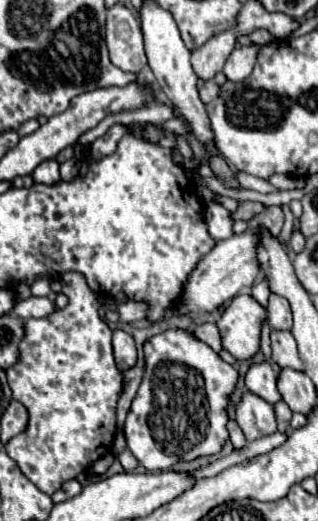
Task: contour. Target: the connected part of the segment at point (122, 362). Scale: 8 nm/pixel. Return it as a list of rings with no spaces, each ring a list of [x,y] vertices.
[[[121,329],[113,331],[113,354],[115,363],[121,371],[127,371],[137,363],[137,347],[129,333]]]

